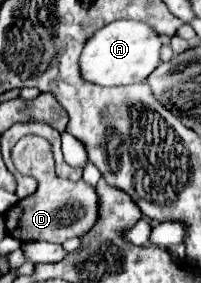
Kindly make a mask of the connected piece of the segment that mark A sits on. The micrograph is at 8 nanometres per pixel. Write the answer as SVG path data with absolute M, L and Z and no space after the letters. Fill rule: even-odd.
M116 20L100 28L84 46L80 56L80 74L84 80L98 86L138 84L160 64L160 36L148 24L136 20Z

